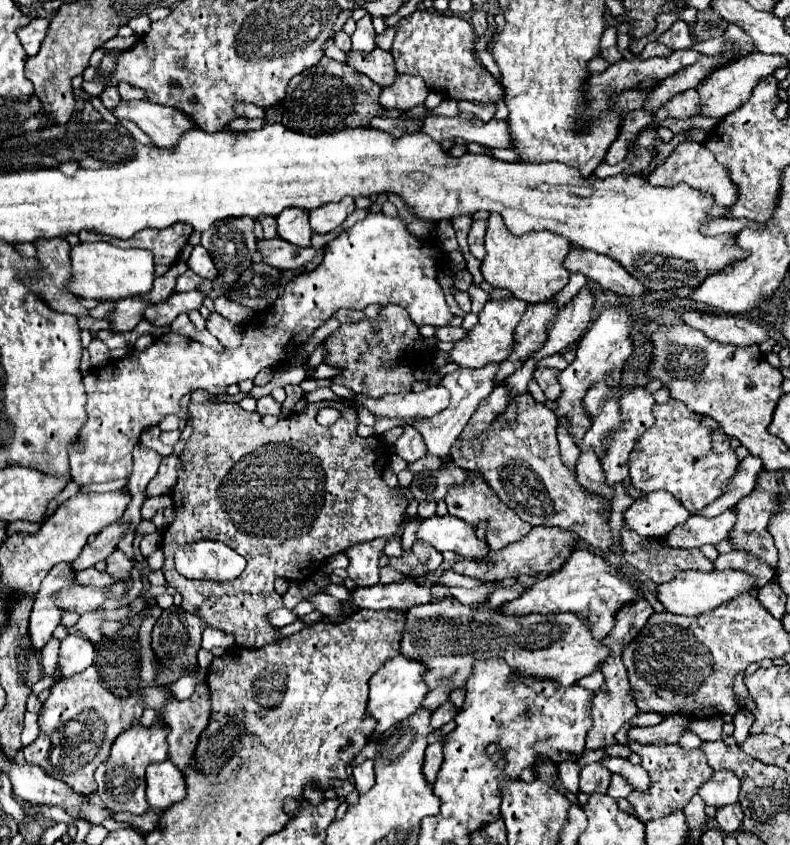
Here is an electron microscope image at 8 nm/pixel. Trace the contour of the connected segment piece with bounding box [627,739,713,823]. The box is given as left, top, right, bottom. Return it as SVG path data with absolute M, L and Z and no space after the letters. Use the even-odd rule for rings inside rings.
M627 739L627 745L641 757L641 767L649 773L651 779L647 791L633 789L627 797L627 801L633 805L635 817L639 817L643 823L663 817L675 807L685 807L689 799L699 791L699 787L713 775L713 769L707 763L707 755L703 755L701 749L683 749L679 745L643 745L631 739Z

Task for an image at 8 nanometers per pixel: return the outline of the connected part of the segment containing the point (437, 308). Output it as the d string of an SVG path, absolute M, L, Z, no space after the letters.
M367 213L365 219L357 221L351 229L343 231L335 241L325 247L325 257L319 267L311 273L303 273L287 283L285 293L263 313L255 313L253 319L245 325L241 347L225 349L223 353L215 353L213 349L177 335L167 333L153 341L153 345L145 351L129 349L127 357L121 361L111 361L105 367L93 369L89 375L83 377L85 391L87 391L87 423L83 425L75 443L69 445L69 463L71 463L71 479L77 485L93 485L93 483L107 483L115 479L125 479L131 473L131 449L139 441L143 429L155 427L165 415L181 413L181 397L189 395L195 389L205 389L209 393L225 393L227 385L239 383L243 379L255 379L261 369L277 367L287 357L293 355L293 349L301 345L321 323L325 323L333 311L339 307L345 309L365 309L371 303L387 305L397 303L405 307L409 317L421 325L435 325L445 327L451 323L453 313L443 297L443 289L437 281L437 259L435 249L429 241L415 237L407 231L407 225L399 217L391 217L385 213Z

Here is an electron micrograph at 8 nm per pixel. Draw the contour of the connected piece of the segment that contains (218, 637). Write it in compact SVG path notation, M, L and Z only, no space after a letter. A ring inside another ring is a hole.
M207 627L203 631L203 649L207 649L207 651L211 651L213 647L229 647L231 643L233 643L233 637L219 629Z

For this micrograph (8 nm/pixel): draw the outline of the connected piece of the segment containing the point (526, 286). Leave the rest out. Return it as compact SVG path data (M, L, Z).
M491 213L487 219L485 249L487 249L487 255L481 263L483 279L493 287L513 291L513 295L523 299L525 303L547 301L555 297L569 281L569 271L563 267L563 259L571 251L571 243L551 231L513 235L507 231L503 217Z

